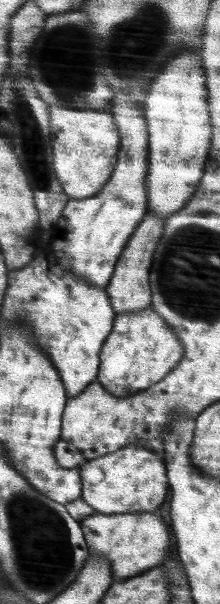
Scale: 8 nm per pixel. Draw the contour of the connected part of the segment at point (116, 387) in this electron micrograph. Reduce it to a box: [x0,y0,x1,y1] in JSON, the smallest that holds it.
[97,305,184,397]

